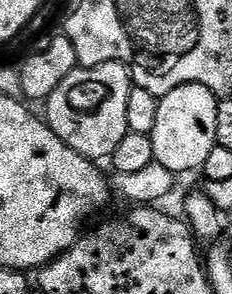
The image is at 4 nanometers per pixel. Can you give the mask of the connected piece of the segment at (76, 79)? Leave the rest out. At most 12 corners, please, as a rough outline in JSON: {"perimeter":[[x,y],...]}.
{"perimeter":[[123,64],[77,66],[46,100],[65,146],[106,161],[128,132]]}

